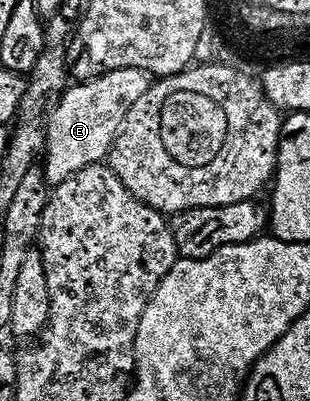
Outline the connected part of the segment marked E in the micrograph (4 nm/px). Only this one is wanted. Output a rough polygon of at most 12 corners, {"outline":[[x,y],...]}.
{"outline":[[148,72],[69,86],[49,119],[44,178],[103,164]]}

